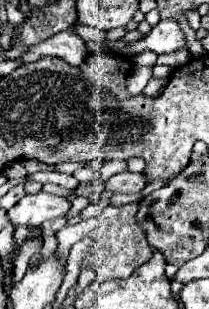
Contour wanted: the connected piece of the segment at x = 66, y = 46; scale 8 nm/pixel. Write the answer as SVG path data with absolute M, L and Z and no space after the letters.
M76 22L70 30L64 30L64 32L58 32L54 38L48 38L46 42L30 48L22 60L24 62L34 62L38 58L44 58L44 56L58 56L62 60L66 60L68 64L72 66L78 66L78 62L84 62L88 50L82 48L84 46L84 40L78 36L76 28L80 24Z

